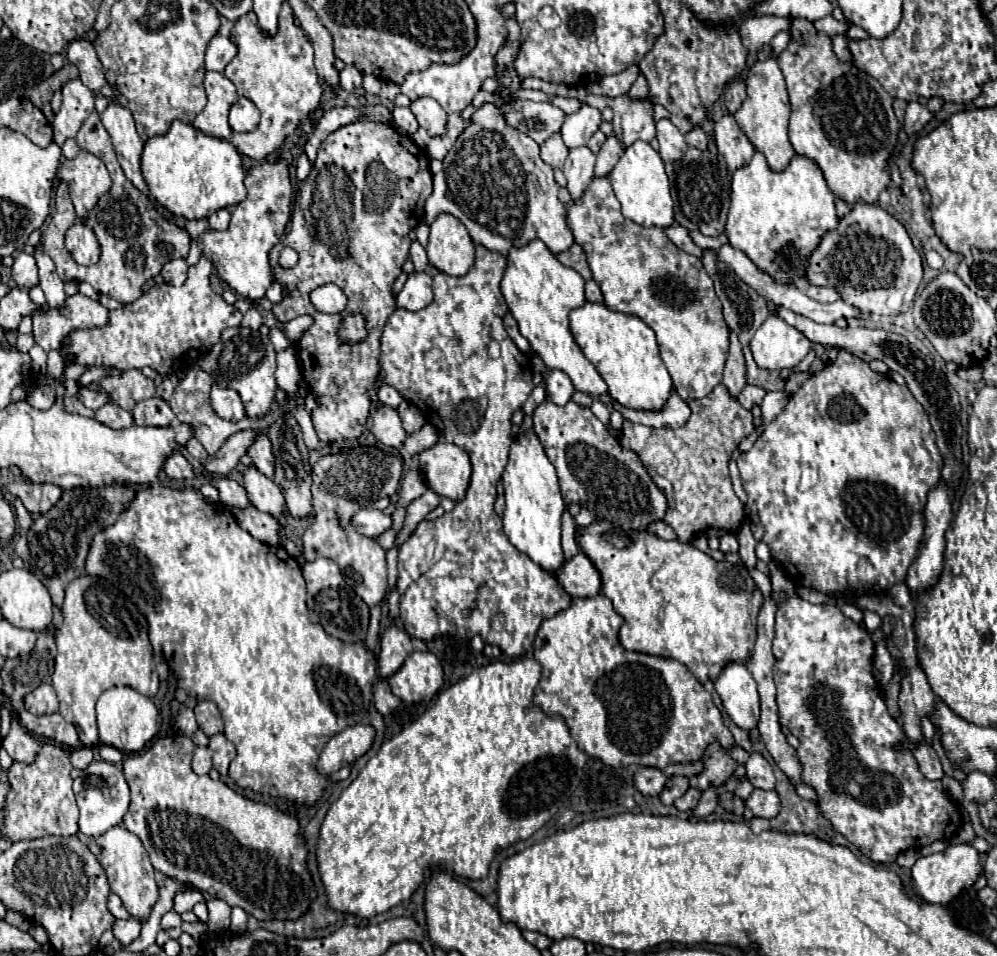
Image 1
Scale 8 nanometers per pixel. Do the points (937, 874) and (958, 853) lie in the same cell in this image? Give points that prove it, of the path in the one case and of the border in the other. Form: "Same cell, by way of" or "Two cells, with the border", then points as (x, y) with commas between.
Same cell, by way of (949, 864)

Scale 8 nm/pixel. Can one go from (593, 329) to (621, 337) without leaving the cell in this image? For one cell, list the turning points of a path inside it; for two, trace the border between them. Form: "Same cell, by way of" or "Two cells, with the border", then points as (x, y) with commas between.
Same cell, by way of (607, 331)

